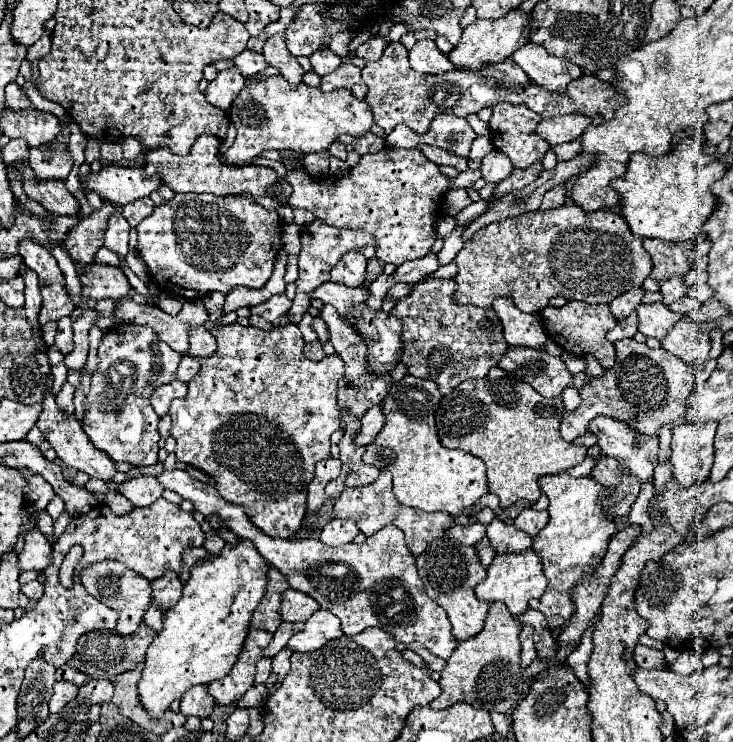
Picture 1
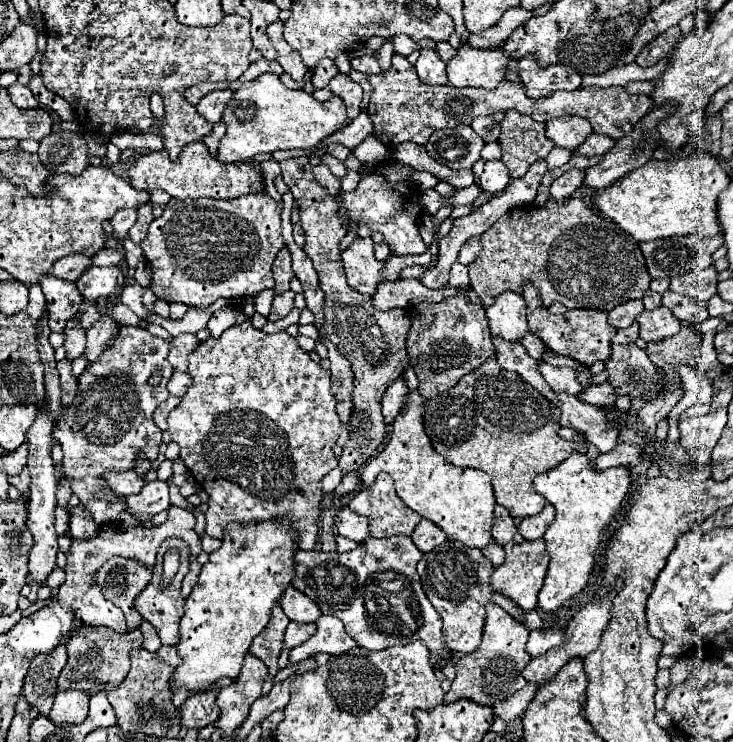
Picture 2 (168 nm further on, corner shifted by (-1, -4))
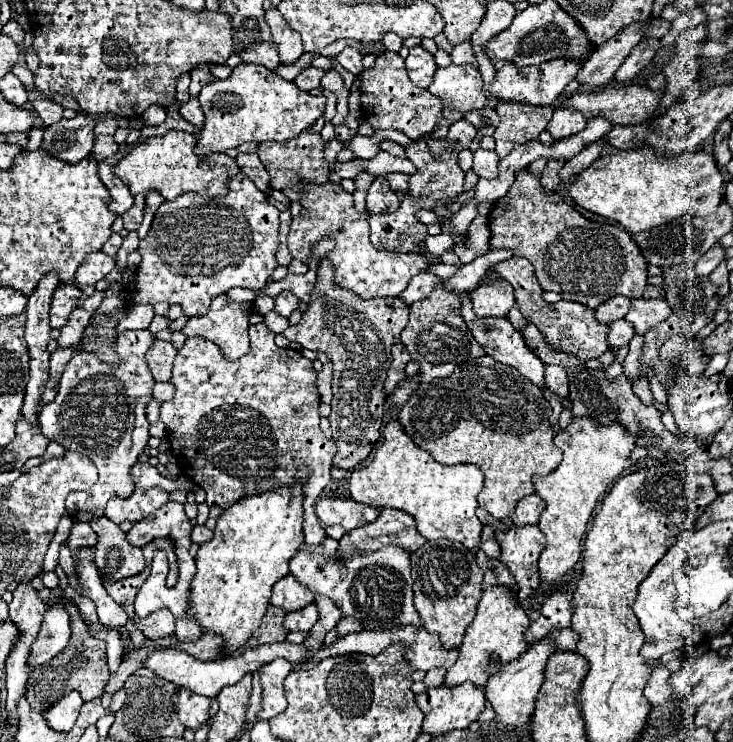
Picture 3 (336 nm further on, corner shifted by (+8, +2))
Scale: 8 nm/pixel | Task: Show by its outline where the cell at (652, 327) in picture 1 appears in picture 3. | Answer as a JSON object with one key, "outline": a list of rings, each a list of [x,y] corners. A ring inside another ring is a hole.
{"outline":[[[661,296],[659,298],[637,298],[637,300],[631,300],[631,308],[625,320],[633,324],[637,334],[645,334],[659,322],[667,320],[669,314],[671,314],[671,308],[665,298]]]}

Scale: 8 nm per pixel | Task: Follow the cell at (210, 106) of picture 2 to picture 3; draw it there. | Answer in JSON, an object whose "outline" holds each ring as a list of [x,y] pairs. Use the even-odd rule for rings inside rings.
{"outline":[[[191,98],[191,100],[183,102],[183,104],[181,104],[181,108],[179,108],[179,114],[181,114],[181,116],[183,116],[183,120],[187,120],[189,124],[193,124],[193,126],[197,126],[197,128],[201,128],[201,126],[203,126],[205,116],[203,116],[203,110],[201,110],[201,106],[199,106],[197,98]]]}

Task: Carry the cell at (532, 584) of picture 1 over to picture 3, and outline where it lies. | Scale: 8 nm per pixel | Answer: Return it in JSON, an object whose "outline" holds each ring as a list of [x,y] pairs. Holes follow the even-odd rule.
{"outline":[[[511,526],[507,530],[495,530],[495,538],[501,546],[499,560],[511,570],[519,586],[519,600],[525,600],[539,586],[537,560],[545,548],[545,534],[539,526]]]}

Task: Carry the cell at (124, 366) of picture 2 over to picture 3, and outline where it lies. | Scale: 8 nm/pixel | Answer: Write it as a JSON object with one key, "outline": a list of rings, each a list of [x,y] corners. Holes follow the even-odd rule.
{"outline":[[[149,330],[121,332],[115,344],[121,360],[119,368],[99,362],[93,354],[75,352],[61,376],[55,400],[45,404],[39,412],[39,426],[49,440],[59,442],[65,450],[87,454],[99,470],[99,480],[91,488],[67,496],[67,512],[73,520],[91,522],[103,516],[111,496],[129,498],[135,492],[131,466],[137,462],[139,454],[143,454],[149,440],[145,408],[153,400],[151,392],[155,380],[147,368],[145,352],[153,340]]]}

